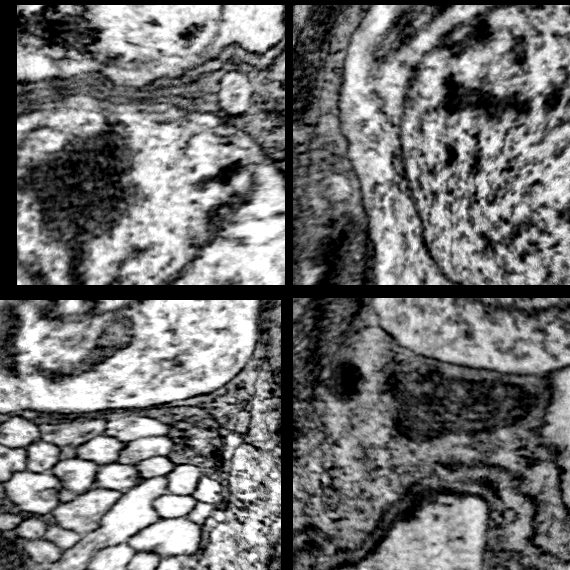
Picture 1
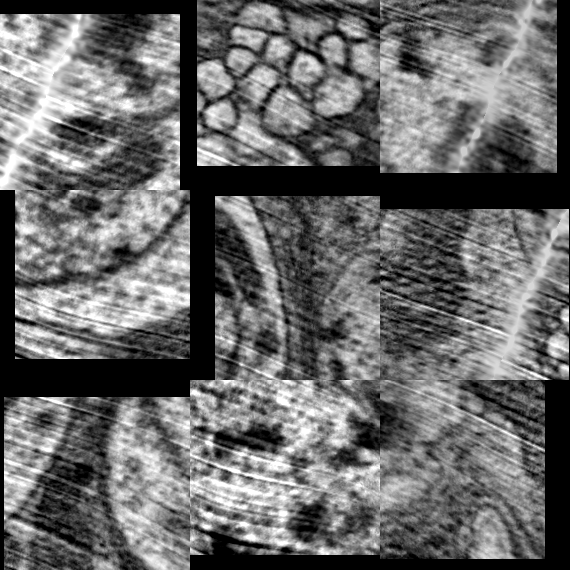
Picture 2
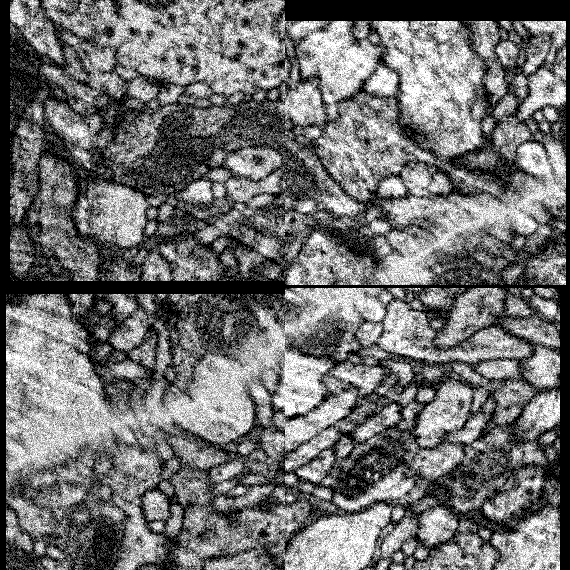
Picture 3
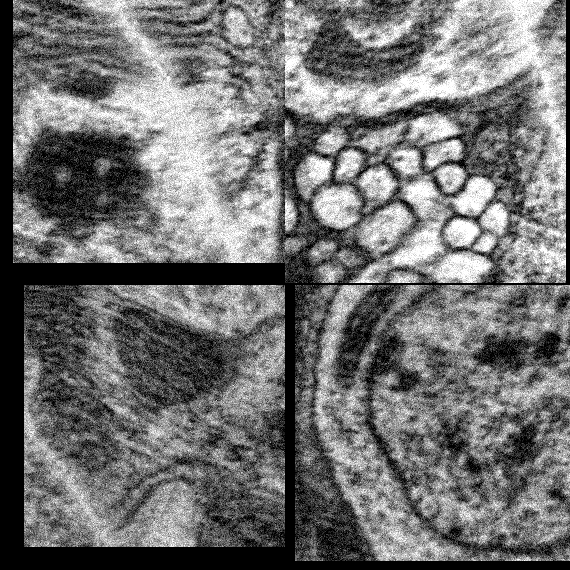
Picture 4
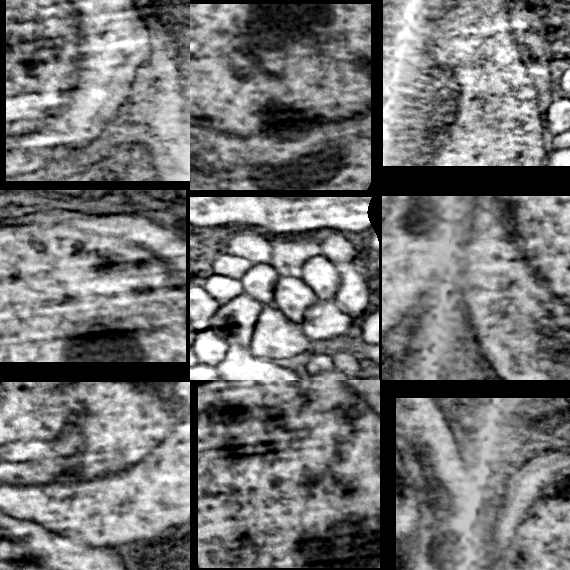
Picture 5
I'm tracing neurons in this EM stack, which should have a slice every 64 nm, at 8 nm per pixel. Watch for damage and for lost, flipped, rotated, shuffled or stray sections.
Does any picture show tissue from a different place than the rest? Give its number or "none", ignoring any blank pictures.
3

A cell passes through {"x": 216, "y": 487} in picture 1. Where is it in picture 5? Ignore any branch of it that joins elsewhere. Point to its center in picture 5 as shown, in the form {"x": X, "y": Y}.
{"x": 561, "y": 116}

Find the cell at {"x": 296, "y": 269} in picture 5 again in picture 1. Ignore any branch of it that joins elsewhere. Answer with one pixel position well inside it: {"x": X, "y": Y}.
{"x": 68, "y": 436}

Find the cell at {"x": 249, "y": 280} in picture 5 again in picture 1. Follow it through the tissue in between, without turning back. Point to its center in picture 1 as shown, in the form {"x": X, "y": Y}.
{"x": 103, "y": 449}

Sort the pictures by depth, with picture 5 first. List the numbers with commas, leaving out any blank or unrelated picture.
5, 2, 4, 1

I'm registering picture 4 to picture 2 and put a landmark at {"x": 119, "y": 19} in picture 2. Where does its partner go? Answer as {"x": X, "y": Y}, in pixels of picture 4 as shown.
{"x": 64, "y": 191}

